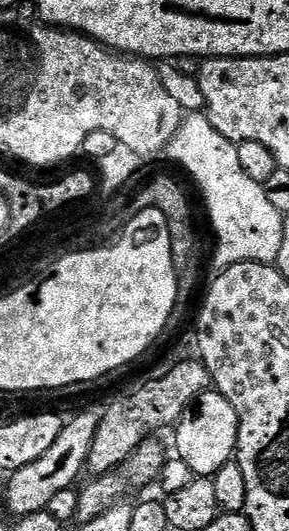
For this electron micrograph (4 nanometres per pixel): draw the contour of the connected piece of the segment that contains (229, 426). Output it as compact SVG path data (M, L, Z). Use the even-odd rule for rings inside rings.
M208 388L185 408L185 412L180 416L177 425L174 427L175 450L174 453L189 468L193 468L196 476L210 476L216 474L227 462L236 457L239 448L239 421L237 412L225 396L221 396L219 391Z

